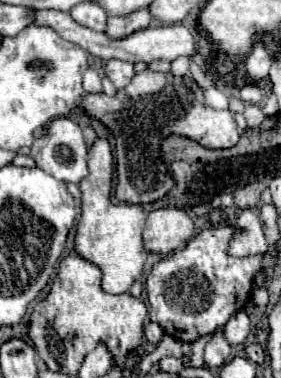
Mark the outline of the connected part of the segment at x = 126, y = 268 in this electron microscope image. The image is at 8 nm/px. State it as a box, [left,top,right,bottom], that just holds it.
[74,138,148,294]

